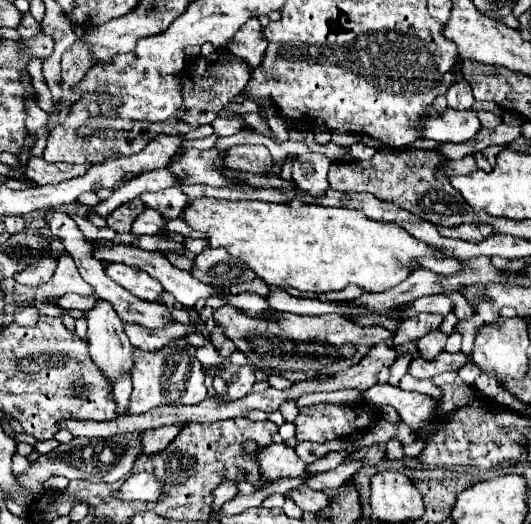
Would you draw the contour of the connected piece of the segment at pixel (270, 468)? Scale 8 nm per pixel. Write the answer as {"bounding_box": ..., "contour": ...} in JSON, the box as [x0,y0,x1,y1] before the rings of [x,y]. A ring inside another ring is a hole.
{"bounding_box":[258,443,308,479],"contour":[[[272,443],[262,449],[262,457],[258,457],[258,465],[266,479],[280,477],[306,477],[308,465],[296,455],[294,447],[286,443]]]}

